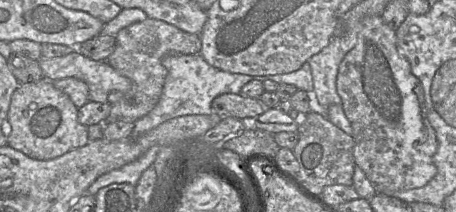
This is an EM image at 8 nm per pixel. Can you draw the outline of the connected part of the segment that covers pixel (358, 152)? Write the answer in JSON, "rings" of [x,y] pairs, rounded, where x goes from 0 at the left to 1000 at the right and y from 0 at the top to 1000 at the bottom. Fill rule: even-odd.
{"rings":[[[805,75],[794,94],[779,217],[743,307],[737,415],[754,533],[772,594],[779,774],[814,854],[825,910],[862,925],[868,906],[921,887],[956,825],[950,741],[961,665],[936,557],[923,392],[904,344],[897,288],[873,231],[868,146],[836,75]]]}

